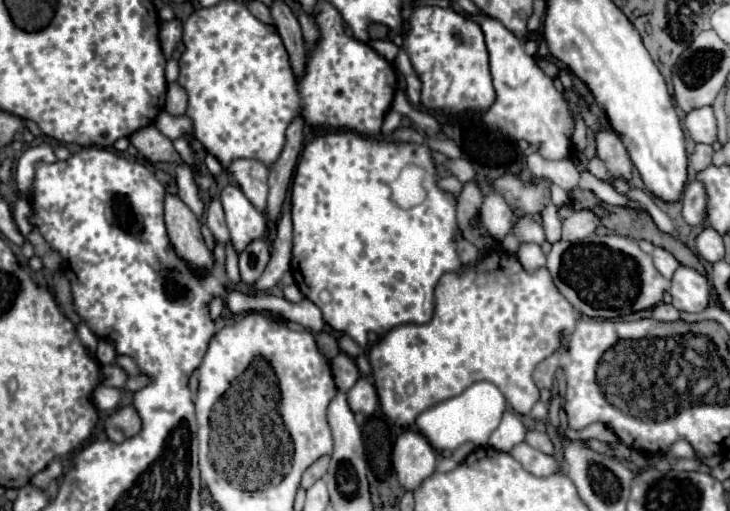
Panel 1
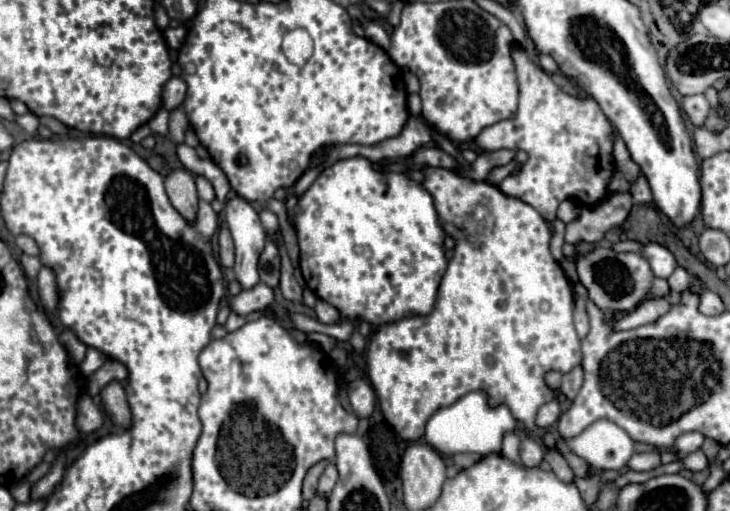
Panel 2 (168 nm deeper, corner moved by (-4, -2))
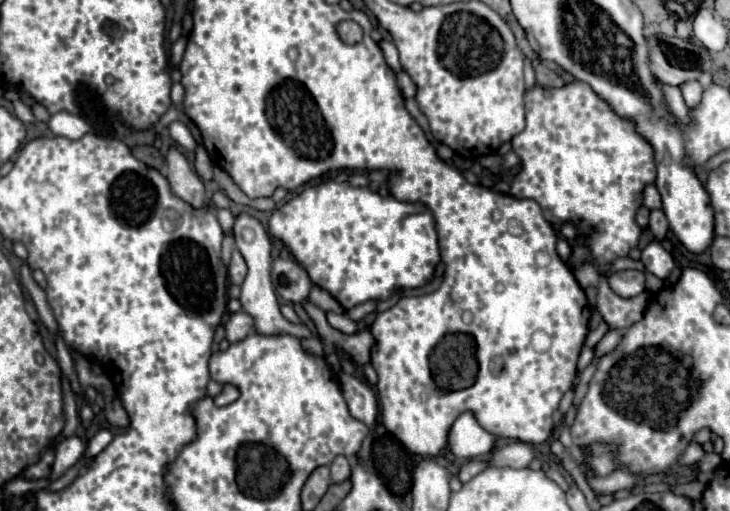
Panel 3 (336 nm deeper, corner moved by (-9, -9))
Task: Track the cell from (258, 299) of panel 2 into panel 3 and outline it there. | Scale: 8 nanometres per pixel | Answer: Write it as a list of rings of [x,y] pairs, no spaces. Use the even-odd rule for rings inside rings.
[[[244,310],[230,314],[228,322],[226,322],[226,338],[230,342],[238,342],[242,338],[246,338],[254,328],[254,318],[250,314],[246,314]]]

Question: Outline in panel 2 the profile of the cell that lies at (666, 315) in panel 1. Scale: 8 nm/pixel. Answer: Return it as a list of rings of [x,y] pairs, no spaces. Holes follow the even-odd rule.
[[[649,297],[645,301],[641,301],[635,311],[629,311],[627,315],[623,315],[615,325],[613,331],[623,331],[623,329],[635,329],[647,323],[657,321],[657,317],[665,315],[671,309],[667,299],[657,299],[657,297]]]

